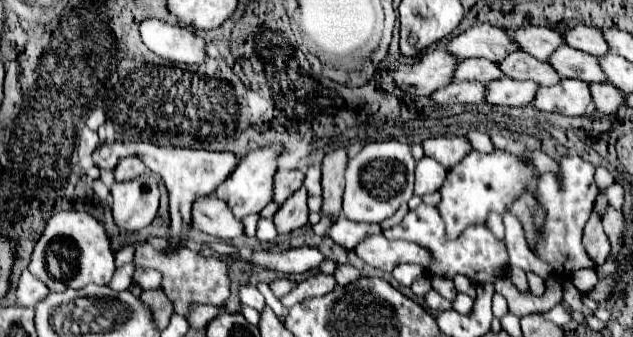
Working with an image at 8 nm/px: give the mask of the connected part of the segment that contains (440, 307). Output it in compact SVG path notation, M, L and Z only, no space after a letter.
M430 290L426 296L424 296L424 300L426 300L426 304L428 304L428 308L430 310L434 310L434 312L444 312L444 310L452 310L452 304L446 300L446 298L442 298L442 296L438 296L438 292L434 292L434 290Z

